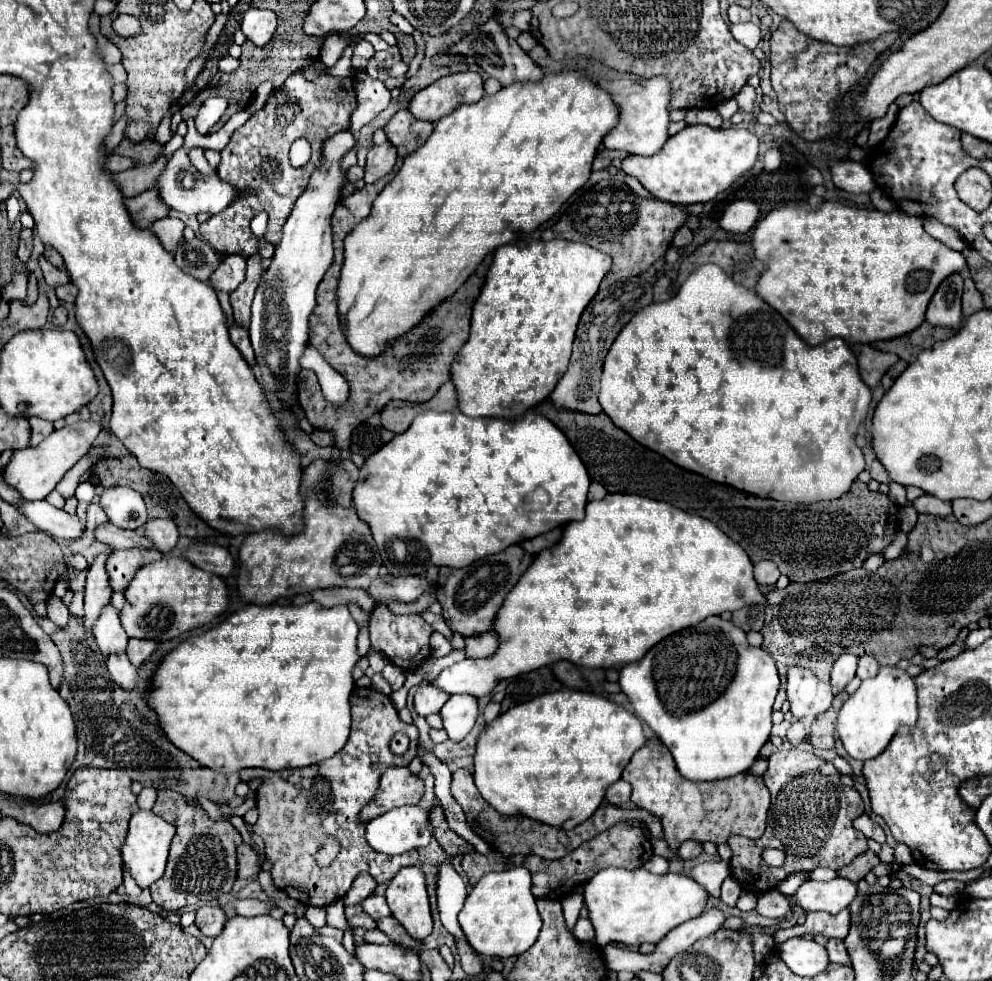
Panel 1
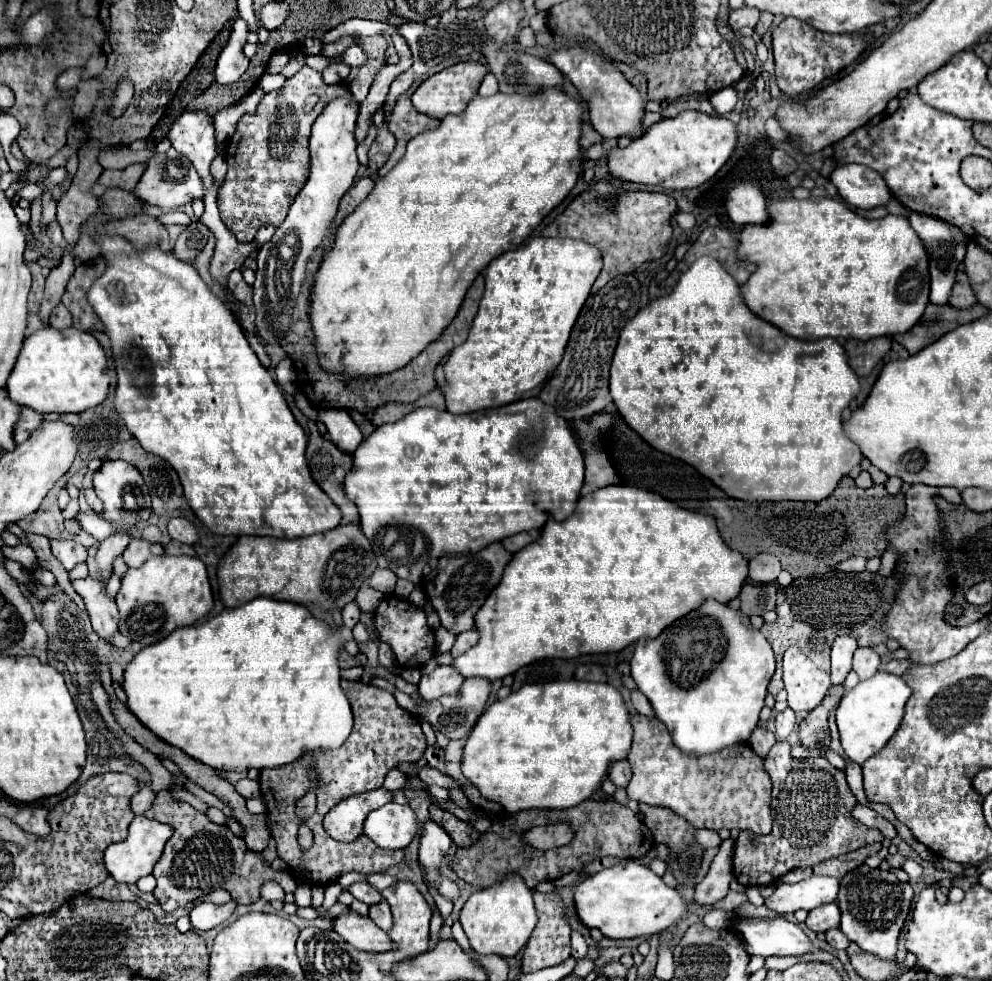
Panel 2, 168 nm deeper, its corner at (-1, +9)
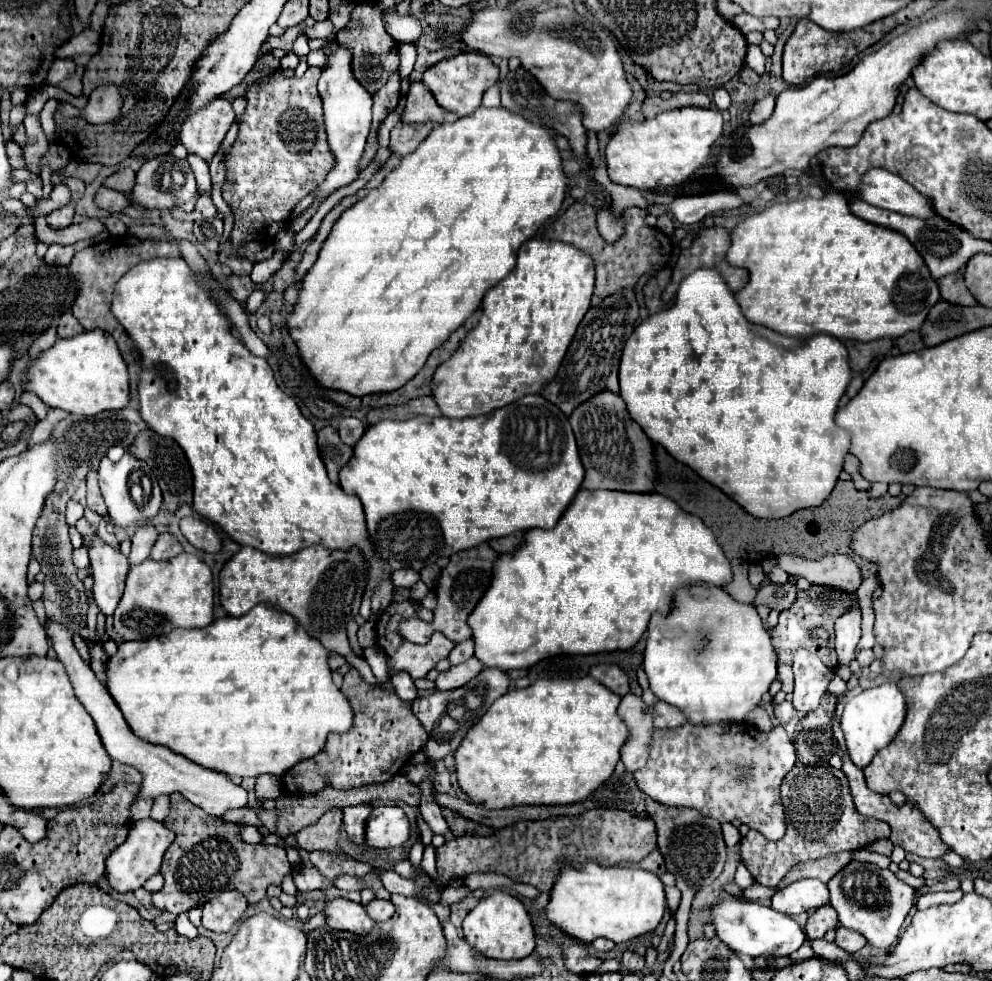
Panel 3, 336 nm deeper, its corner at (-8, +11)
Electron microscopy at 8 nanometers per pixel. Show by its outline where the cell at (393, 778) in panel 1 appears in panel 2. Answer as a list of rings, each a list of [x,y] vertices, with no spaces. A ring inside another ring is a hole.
[[[377,788],[345,798],[333,810],[329,810],[329,814],[323,820],[323,828],[331,838],[351,842],[357,836],[361,836],[367,814],[391,800],[393,800],[393,792],[385,788]]]

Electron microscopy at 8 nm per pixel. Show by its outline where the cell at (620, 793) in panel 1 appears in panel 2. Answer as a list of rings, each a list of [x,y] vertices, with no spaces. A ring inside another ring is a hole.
[[[623,760],[623,762],[615,762],[609,770],[609,780],[617,786],[617,788],[627,788],[629,780],[631,780],[631,768],[629,764]]]

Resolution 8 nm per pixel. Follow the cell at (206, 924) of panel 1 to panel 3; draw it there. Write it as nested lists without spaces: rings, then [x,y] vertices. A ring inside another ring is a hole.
[[[226,890],[202,908],[202,926],[212,932],[230,932],[232,926],[242,920],[248,908],[246,898],[236,890]]]

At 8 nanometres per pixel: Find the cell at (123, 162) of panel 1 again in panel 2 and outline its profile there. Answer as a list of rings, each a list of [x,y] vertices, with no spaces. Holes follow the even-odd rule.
[[[61,166],[61,168],[55,168],[55,170],[51,170],[51,174],[45,178],[45,180],[41,180],[43,184],[45,184],[45,188],[49,190],[51,186],[55,186],[55,184],[61,184],[63,180],[67,180],[67,176],[69,176],[69,172]]]

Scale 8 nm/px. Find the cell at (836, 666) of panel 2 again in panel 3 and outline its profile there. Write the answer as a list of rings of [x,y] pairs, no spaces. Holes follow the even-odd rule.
[[[854,604],[850,606],[838,620],[836,620],[836,654],[840,664],[850,664],[856,656],[856,646],[860,640],[860,608]]]

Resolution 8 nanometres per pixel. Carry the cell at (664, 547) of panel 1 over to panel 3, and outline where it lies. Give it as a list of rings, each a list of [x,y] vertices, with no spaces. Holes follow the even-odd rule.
[[[580,490],[552,530],[538,530],[538,528],[528,530],[524,534],[524,542],[520,548],[517,548],[512,554],[503,553],[498,556],[492,568],[492,582],[488,586],[488,592],[468,616],[468,626],[472,628],[472,634],[474,634],[472,638],[476,642],[474,656],[480,658],[484,666],[496,666],[508,672],[516,668],[530,668],[536,662],[551,656],[558,656],[558,654],[598,654],[614,652],[614,650],[628,650],[642,638],[642,634],[646,632],[648,620],[656,610],[662,610],[664,614],[668,612],[670,598],[676,586],[688,586],[690,582],[708,582],[708,584],[724,586],[730,580],[732,580],[730,562],[724,556],[718,542],[714,540],[714,534],[710,532],[710,528],[706,528],[700,518],[684,514],[672,500],[660,494],[624,494],[624,492],[612,492],[612,490]]]

